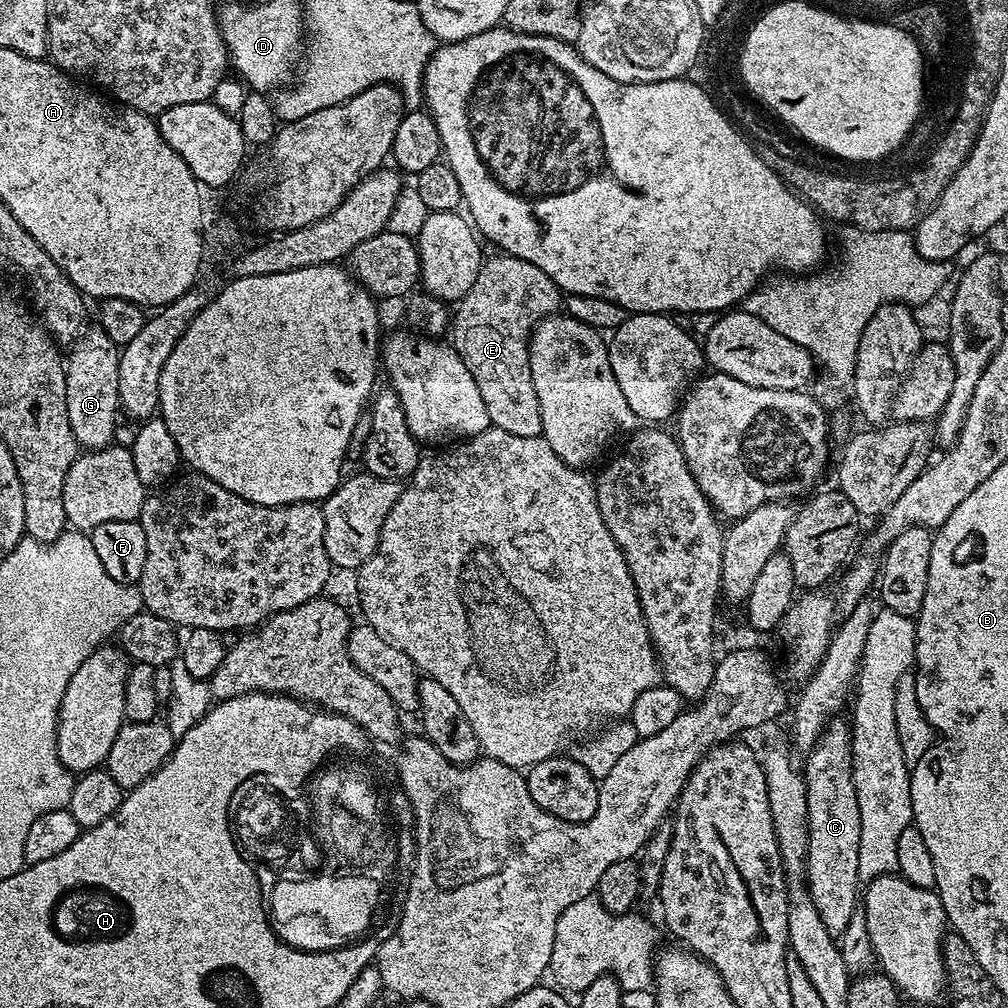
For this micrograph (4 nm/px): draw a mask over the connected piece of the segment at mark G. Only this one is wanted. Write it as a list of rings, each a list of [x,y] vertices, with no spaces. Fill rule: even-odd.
[[[99,325],[87,327],[71,345],[65,359],[66,408],[70,430],[74,430],[77,445],[84,450],[107,448],[116,432],[116,414],[120,412],[118,398],[119,347]]]

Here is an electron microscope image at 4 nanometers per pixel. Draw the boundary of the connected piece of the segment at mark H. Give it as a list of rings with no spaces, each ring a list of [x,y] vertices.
[[[84,880],[80,884],[68,884],[68,888],[63,888],[60,896],[56,896],[56,900],[52,900],[52,908],[48,908],[48,932],[52,932],[52,936],[56,936],[56,940],[60,940],[60,944],[72,944],[72,948],[92,948],[92,944],[120,944],[120,940],[130,938],[134,934],[135,928],[134,902],[128,901],[128,896],[120,896],[120,892],[116,892],[116,888],[108,888],[108,884],[88,884],[88,880]]]

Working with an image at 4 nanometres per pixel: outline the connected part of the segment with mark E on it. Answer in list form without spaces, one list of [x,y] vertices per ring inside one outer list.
[[[507,254],[495,255],[481,263],[474,286],[455,305],[450,343],[478,382],[491,427],[534,438],[542,433],[542,414],[531,381],[529,340],[540,321],[561,311],[562,293],[538,266]]]

